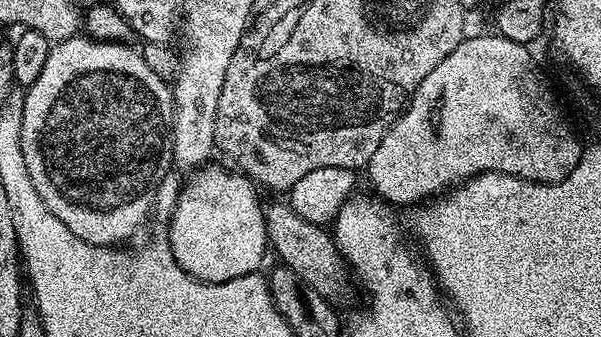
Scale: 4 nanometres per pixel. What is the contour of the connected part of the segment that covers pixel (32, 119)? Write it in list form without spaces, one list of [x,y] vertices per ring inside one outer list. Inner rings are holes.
[[[77,37],[68,39],[64,43],[55,44],[49,50],[46,57],[46,65],[42,65],[42,73],[38,73],[38,81],[34,81],[34,85],[30,85],[23,92],[24,108],[22,109],[22,129],[20,136],[22,137],[22,153],[26,156],[26,166],[30,169],[30,181],[34,181],[34,189],[38,189],[38,197],[42,197],[42,201],[46,201],[46,209],[50,209],[50,213],[54,213],[54,217],[58,217],[58,221],[62,221],[62,225],[66,225],[66,229],[70,229],[70,233],[74,233],[79,239],[85,243],[92,243],[95,247],[110,247],[113,245],[124,245],[127,239],[132,239],[140,231],[140,226],[148,219],[148,214],[152,211],[152,202],[156,199],[156,190],[160,187],[160,178],[168,171],[168,166],[173,166],[172,158],[172,89],[171,86],[135,51],[132,47],[127,47],[127,42],[106,43],[103,39],[93,39],[91,37]]]

